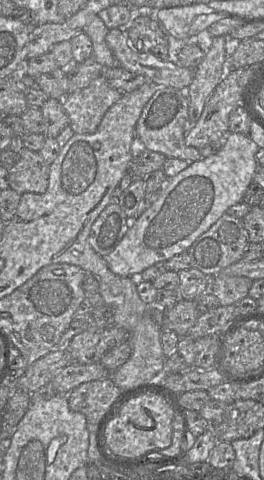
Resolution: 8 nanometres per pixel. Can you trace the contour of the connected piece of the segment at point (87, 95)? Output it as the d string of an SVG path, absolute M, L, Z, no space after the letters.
M104 71L89 86L68 93L62 99L62 106L74 134L94 133L107 110L122 96L107 84Z

